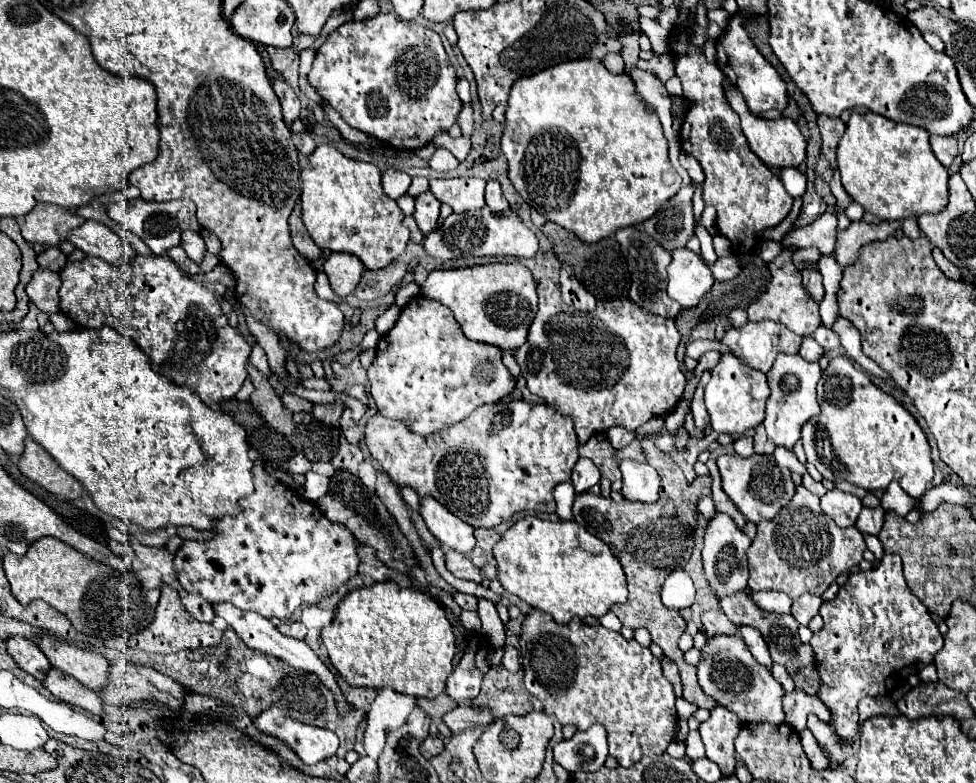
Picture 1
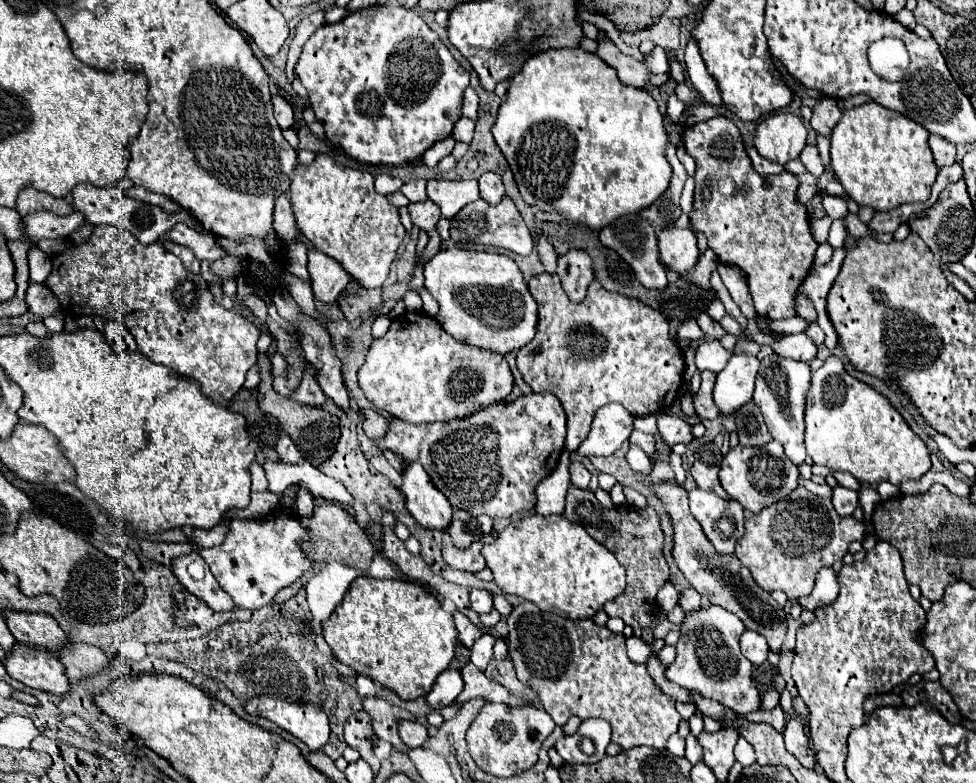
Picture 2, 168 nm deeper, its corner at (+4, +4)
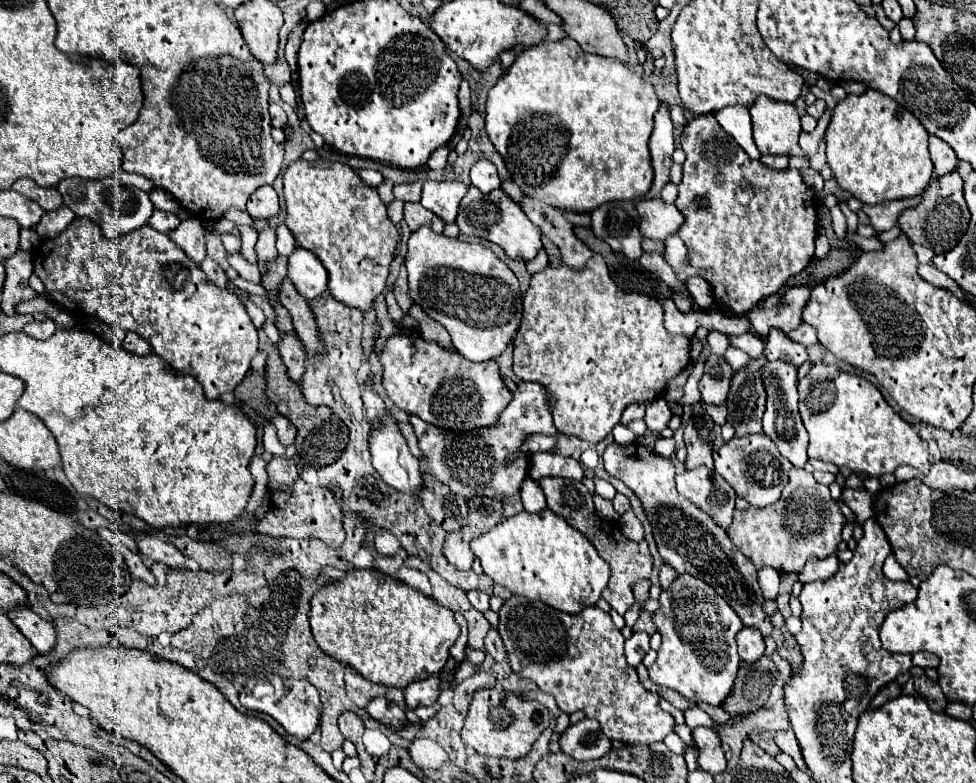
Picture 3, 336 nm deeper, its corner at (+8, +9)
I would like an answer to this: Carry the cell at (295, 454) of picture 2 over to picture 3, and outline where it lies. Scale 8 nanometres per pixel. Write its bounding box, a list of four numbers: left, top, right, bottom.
[273,415,295,447]

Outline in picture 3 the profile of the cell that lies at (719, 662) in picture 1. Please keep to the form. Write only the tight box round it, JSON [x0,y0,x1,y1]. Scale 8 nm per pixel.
[649,575,743,705]

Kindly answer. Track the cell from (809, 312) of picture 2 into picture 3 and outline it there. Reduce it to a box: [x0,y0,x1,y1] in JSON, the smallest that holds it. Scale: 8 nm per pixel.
[747,285,809,337]

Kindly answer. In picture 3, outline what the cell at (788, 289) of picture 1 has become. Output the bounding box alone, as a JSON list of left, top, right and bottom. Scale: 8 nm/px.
[675,115,817,315]

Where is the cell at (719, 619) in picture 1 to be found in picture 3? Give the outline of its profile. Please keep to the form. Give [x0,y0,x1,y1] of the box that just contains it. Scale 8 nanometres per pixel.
[659,563,677,589]

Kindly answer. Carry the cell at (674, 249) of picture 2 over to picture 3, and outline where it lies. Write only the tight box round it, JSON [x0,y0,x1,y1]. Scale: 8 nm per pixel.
[635,197,683,239]

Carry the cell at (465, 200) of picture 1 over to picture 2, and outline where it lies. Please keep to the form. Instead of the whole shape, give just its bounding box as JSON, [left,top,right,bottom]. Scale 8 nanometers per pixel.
[427,180,479,218]

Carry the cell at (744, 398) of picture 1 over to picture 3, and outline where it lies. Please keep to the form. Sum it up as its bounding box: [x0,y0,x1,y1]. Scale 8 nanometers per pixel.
[725,347,749,371]

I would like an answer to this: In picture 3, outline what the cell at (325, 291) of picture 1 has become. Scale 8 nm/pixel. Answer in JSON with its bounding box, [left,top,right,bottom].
[275,225,297,257]

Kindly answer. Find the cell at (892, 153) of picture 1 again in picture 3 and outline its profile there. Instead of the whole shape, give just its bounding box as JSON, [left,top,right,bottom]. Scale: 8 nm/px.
[825,89,933,205]

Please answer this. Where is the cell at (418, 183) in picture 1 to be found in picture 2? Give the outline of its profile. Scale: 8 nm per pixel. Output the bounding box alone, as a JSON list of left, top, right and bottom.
[401,180,427,202]

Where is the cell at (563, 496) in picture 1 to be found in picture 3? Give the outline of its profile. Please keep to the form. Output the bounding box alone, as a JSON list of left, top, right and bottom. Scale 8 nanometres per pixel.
[521,479,547,513]

